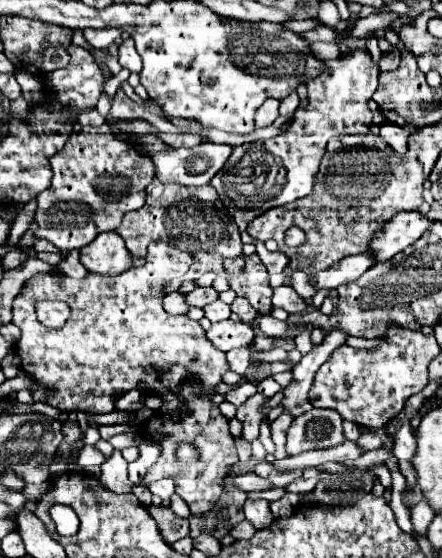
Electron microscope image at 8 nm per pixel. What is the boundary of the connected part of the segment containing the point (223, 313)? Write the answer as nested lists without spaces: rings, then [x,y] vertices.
[[[220,299],[214,301],[214,303],[210,303],[210,305],[206,305],[204,311],[206,311],[206,317],[208,317],[212,323],[224,321],[224,319],[230,317],[230,305],[226,305],[226,303],[220,301]]]

